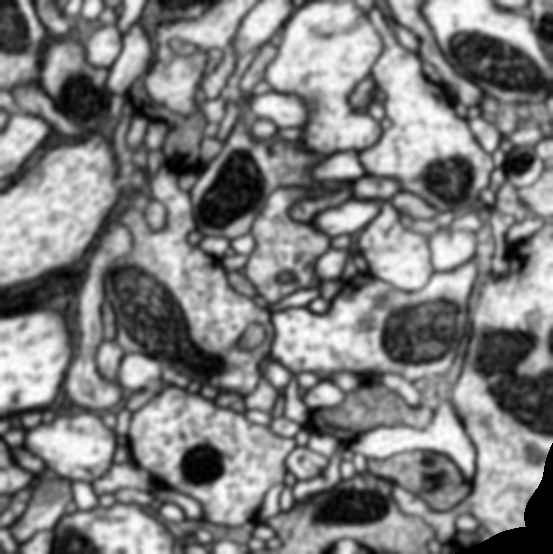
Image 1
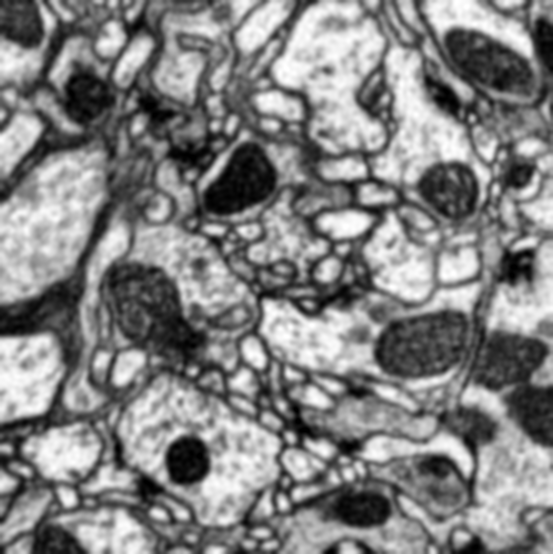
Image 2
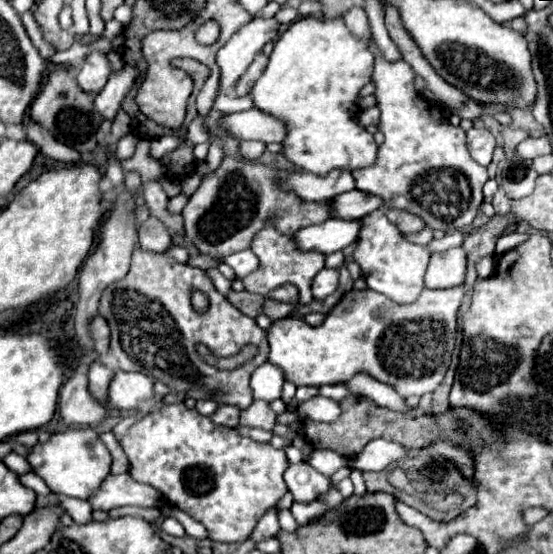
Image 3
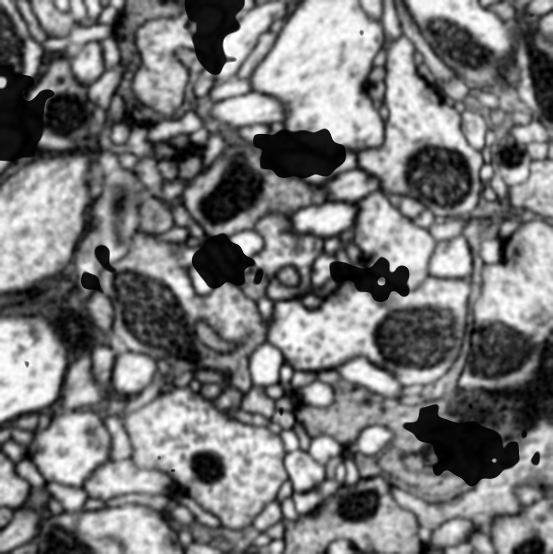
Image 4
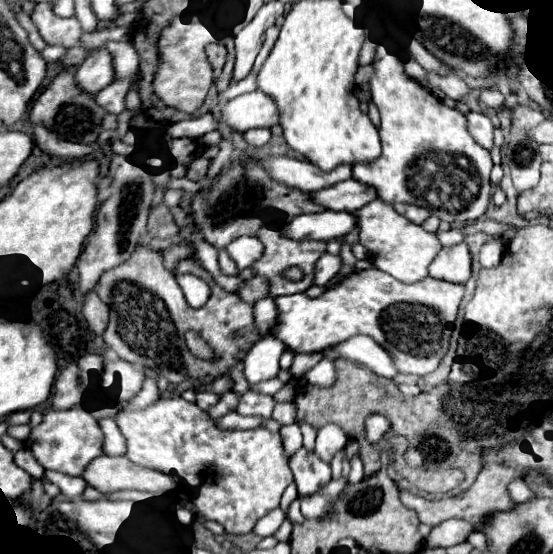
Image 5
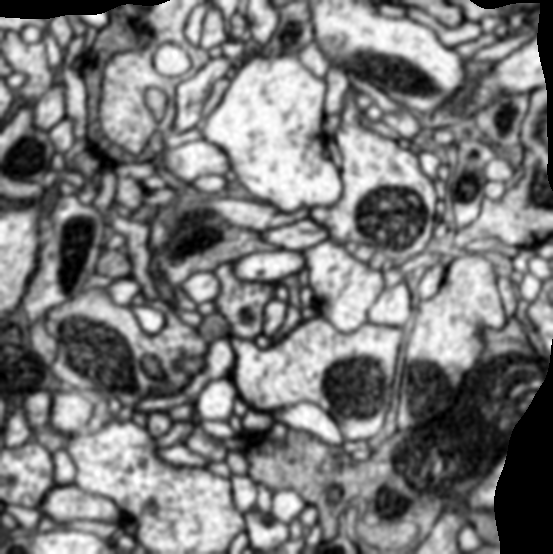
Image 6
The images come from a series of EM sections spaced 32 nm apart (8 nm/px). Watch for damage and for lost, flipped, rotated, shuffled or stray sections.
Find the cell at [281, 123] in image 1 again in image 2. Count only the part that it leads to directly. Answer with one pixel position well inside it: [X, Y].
[276, 103]

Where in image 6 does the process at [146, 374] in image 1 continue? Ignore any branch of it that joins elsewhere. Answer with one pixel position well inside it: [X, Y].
[71, 411]

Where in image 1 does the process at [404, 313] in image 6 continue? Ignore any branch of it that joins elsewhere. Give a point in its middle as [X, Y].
[449, 250]

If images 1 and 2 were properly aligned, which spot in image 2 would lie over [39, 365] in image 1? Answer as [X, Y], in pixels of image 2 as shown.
[39, 380]

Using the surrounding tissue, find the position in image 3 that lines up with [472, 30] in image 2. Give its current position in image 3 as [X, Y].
[466, 42]

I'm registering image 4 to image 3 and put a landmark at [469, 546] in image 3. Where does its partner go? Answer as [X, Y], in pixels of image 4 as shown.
[466, 529]

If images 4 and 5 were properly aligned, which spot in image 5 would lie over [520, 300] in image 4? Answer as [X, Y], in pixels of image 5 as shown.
[511, 307]

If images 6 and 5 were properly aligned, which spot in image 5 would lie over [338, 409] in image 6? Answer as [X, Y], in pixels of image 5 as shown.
[389, 342]

